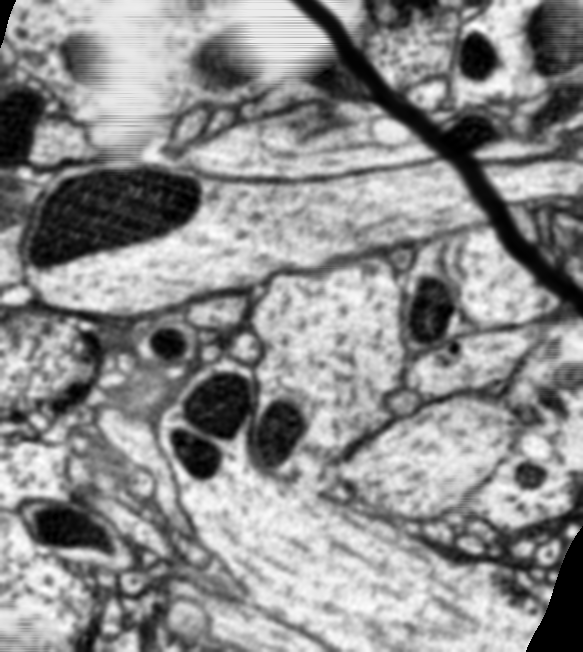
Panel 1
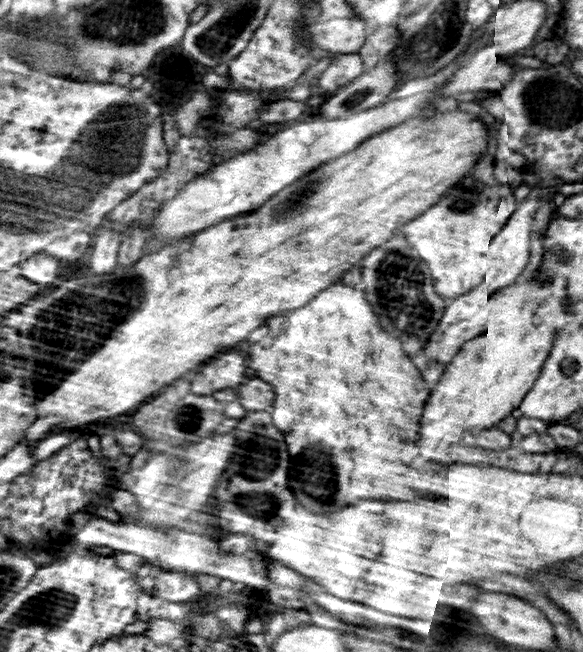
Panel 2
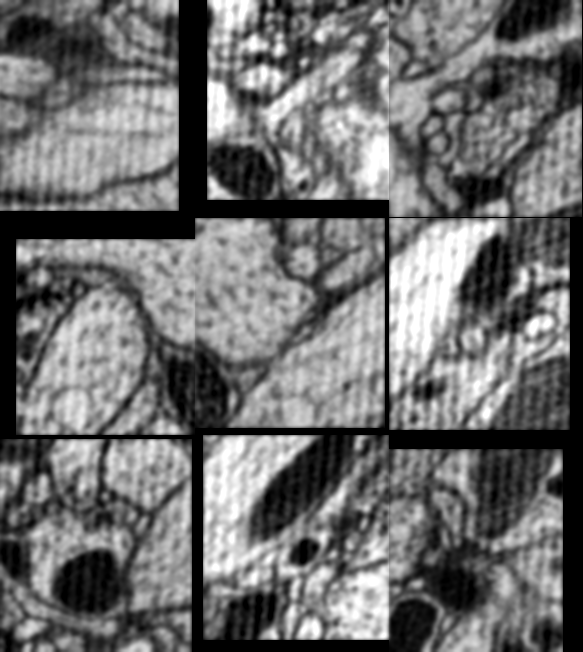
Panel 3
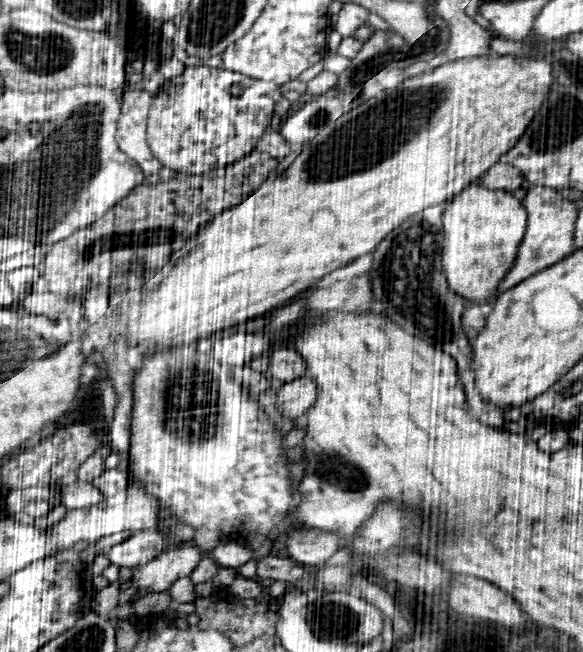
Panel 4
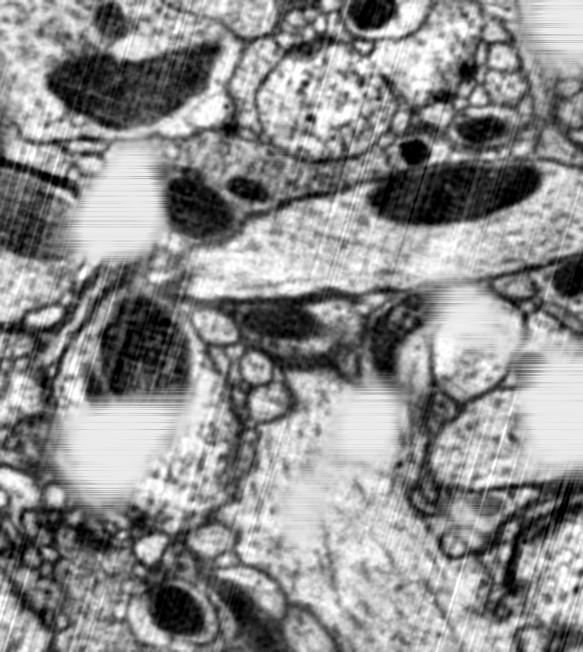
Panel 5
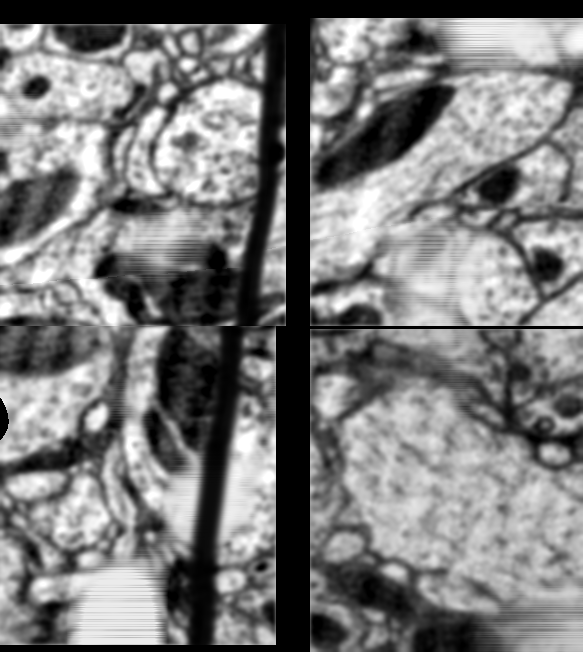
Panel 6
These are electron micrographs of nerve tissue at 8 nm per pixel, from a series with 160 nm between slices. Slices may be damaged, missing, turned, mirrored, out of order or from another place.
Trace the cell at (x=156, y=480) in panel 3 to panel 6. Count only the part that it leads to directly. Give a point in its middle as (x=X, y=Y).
(x=496, y=292)

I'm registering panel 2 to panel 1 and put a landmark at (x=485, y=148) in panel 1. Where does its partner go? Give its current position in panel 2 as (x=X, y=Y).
(x=404, y=72)

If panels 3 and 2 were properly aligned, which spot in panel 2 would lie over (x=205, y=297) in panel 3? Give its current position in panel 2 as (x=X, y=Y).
(x=365, y=385)

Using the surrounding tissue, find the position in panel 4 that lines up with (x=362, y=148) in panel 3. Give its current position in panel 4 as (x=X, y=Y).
(x=214, y=455)

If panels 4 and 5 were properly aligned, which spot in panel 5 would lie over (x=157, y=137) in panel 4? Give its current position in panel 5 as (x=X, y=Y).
(x=272, y=93)

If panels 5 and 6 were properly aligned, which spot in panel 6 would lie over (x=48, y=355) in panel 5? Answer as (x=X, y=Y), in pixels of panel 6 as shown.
(x=115, y=449)

